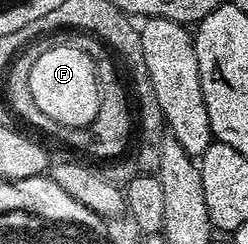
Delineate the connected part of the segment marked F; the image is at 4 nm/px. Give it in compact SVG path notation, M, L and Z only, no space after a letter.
M55 46L35 60L35 66L31 66L30 76L31 98L35 98L35 106L47 114L55 122L59 122L68 128L86 128L99 114L99 98L101 97L101 85L97 82L97 67L93 64L92 58L75 50L70 46Z

